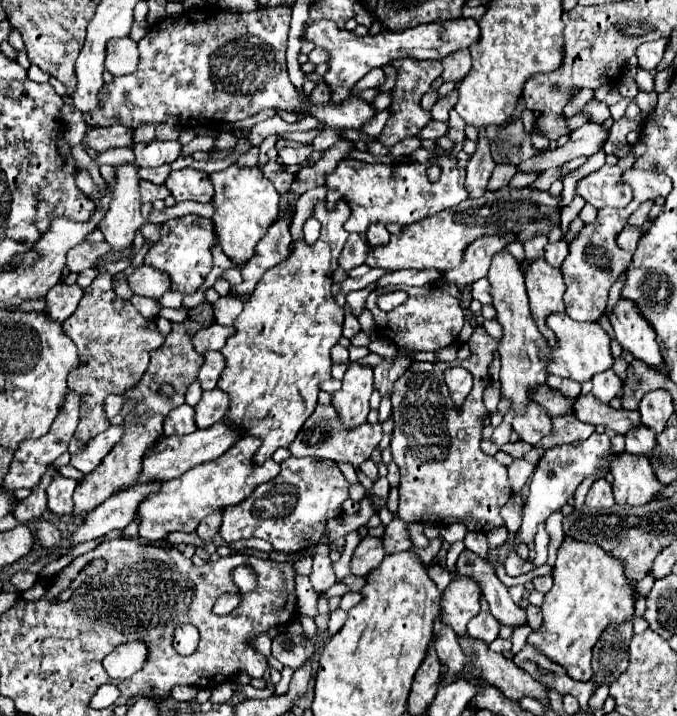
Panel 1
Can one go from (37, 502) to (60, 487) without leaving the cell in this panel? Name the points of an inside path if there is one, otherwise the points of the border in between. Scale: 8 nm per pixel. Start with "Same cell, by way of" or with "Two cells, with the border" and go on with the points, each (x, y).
Two cells, with the border (48, 510), (47, 488), (51, 485), (51, 482), (54, 480), (55, 475)

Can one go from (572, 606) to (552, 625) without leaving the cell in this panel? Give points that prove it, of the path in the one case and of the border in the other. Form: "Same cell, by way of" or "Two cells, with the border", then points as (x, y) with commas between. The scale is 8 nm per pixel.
Same cell, by way of (562, 615)

